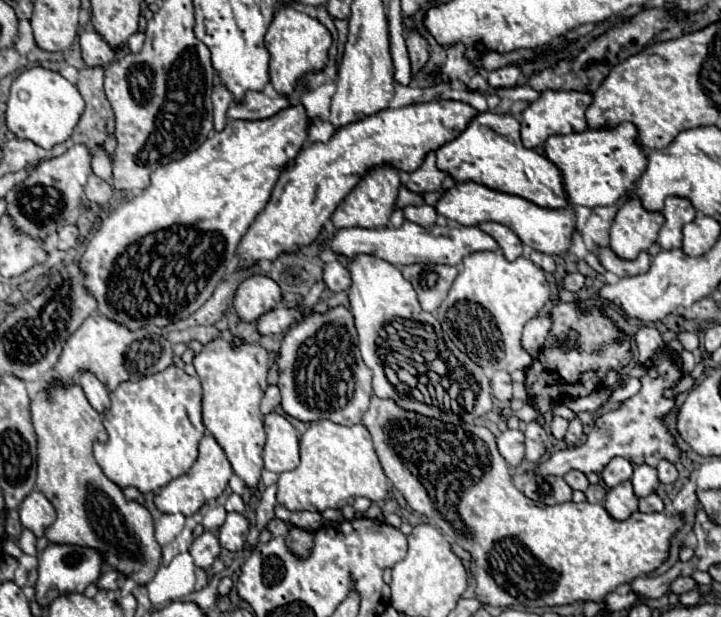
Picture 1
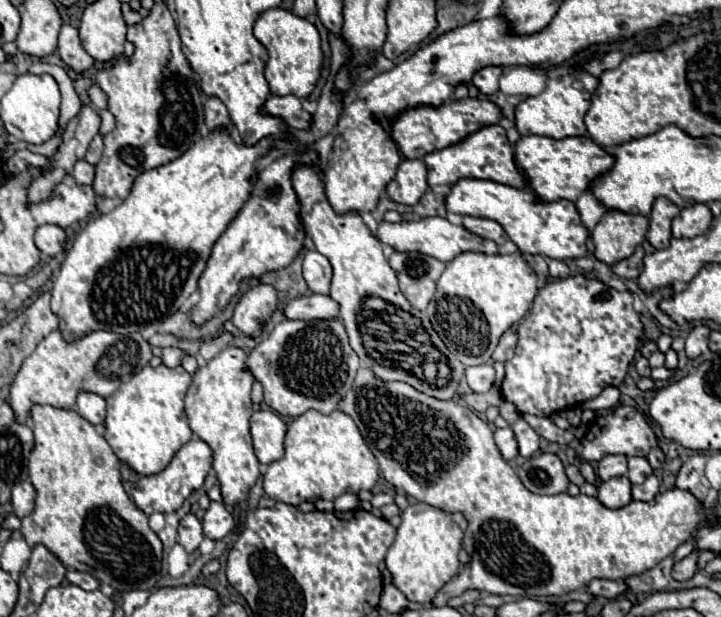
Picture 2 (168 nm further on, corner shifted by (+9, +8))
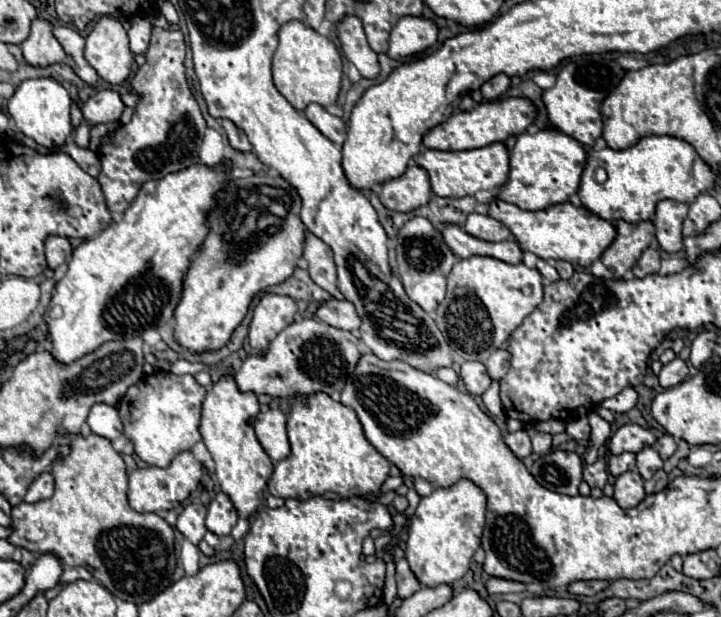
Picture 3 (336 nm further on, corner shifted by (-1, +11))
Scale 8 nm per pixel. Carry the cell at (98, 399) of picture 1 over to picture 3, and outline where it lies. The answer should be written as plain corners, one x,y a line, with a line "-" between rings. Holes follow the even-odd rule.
94,404
88,414
88,426
94,434
104,436
108,440
114,440
122,434
122,422
118,416
118,410
110,404

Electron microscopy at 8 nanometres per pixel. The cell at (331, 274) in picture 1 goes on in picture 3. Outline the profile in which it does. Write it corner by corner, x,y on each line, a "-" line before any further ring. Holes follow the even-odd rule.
306,234
304,256
308,260
310,278
320,288
330,292
334,298
342,300
344,296
338,292
338,286
336,286
336,268
334,268
334,258
330,248
322,240
318,240
314,234

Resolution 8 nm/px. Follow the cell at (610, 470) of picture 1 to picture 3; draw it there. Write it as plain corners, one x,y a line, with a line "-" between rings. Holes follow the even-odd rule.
624,452
624,454
618,454
618,456
610,456
608,458
608,470
610,470
612,476
620,476
628,470
636,470
636,454

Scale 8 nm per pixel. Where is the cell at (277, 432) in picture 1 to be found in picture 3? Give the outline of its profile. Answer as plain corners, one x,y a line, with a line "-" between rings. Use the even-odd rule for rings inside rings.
270,408
268,412
260,412
254,420
256,436
266,450
266,454
278,462
290,454
290,442
286,434
286,414
278,408

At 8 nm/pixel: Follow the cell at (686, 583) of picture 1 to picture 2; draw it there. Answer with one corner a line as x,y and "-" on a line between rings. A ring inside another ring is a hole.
692,551
688,557
684,557
680,563
674,565
672,577
674,577
676,581
688,581
688,579
694,577
696,565
698,565
698,551

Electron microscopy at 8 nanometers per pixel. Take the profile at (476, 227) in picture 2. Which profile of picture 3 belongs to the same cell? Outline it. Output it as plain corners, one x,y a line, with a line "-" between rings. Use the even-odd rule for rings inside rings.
472,212
468,216
464,230
468,234
488,240
488,242
502,242
502,240
508,240
508,236
510,236
510,230
500,220
490,218
486,214
476,214
476,212

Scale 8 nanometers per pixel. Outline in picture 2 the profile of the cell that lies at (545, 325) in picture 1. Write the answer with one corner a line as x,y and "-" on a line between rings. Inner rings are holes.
506,331
502,337
500,337
500,343
492,355
492,361
500,361
500,363
506,363
510,357
512,357
512,351
516,349
516,333
514,331

